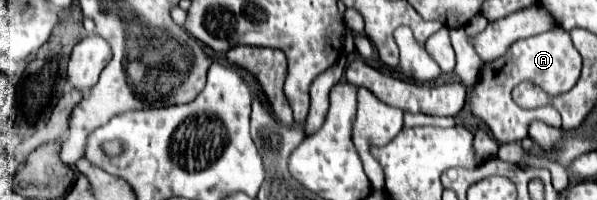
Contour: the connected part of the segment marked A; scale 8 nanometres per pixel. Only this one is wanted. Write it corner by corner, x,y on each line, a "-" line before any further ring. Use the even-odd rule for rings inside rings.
563,29
545,31
527,39
515,41
509,51
483,67
481,81
471,91
471,107
473,113
491,129
497,141
513,143
527,137
527,127
531,121
543,121
551,127
561,127
561,117
553,105
545,105
539,109
521,109
517,103
511,103
511,91
523,83
531,81
537,83
545,93
551,97
565,93
572,89
581,74
581,55
573,47
571,37

